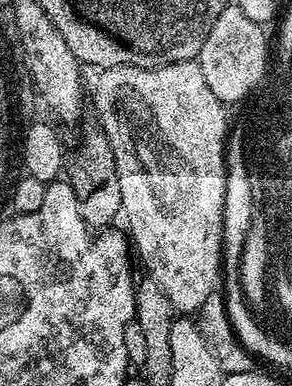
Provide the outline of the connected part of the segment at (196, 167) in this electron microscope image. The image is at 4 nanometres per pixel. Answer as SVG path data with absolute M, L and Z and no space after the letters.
M193 60L193 61L191 61L191 62L171 62L171 63L170 63L170 64L166 64L166 65L165 65L165 66L151 66L151 67L150 67L150 68L142 68L142 67L141 67L141 66L115 66L115 67L114 67L114 68L110 68L110 69L109 69L109 70L100 70L100 71L99 71L99 74L98 74L98 76L100 76L100 79L98 79L98 80L97 80L97 82L96 82L96 110L97 110L97 112L98 112L98 113L100 113L100 119L98 119L98 125L99 125L99 127L100 127L100 129L101 129L101 130L103 130L103 132L104 132L104 134L105 134L105 136L106 136L106 137L107 137L107 138L108 138L108 143L109 143L109 144L110 144L110 148L111 148L111 149L112 149L112 151L113 151L113 152L114 152L114 160L115 160L115 161L116 161L116 171L117 171L117 172L118 172L118 176L119 176L119 177L120 177L120 187L121 187L121 188L122 188L122 204L121 204L121 205L120 205L120 209L121 209L121 211L122 211L122 214L123 214L123 217L124 217L124 218L125 218L125 219L126 219L126 218L127 218L127 217L128 217L128 230L129 230L129 231L128 231L128 230L127 230L127 233L128 233L128 234L129 234L129 235L130 235L130 242L131 242L131 245L132 245L132 246L133 246L133 247L134 247L134 250L135 250L135 253L136 253L136 254L137 254L137 255L138 255L138 258L139 258L139 254L138 254L138 253L140 253L140 258L141 258L141 260L142 260L142 261L144 261L144 266L145 266L145 268L146 268L146 269L148 269L148 270L145 270L145 271L147 271L147 273L148 273L148 274L149 274L149 275L150 275L150 276L151 276L151 278L152 278L152 279L154 279L154 281L155 281L155 282L158 282L158 283L160 283L160 287L161 287L161 288L162 288L162 292L166 292L166 296L167 296L167 297L168 297L168 299L169 299L169 300L170 300L170 304L171 304L171 305L172 305L172 308L173 308L173 311L176 311L176 312L198 312L198 311L200 311L200 309L201 309L201 308L202 308L202 304L203 304L203 303L204 303L204 302L205 302L205 300L206 300L206 296L210 296L210 292L214 292L214 291L215 291L215 290L217 290L217 289L218 289L218 287L219 287L219 286L220 286L220 285L221 285L221 282L222 282L222 263L221 263L221 260L220 260L220 249L221 249L221 248L222 248L222 204L223 204L223 203L224 203L224 201L225 201L225 200L226 200L226 168L225 168L225 167L224 167L224 148L225 148L225 145L226 145L226 139L227 139L227 138L228 138L228 136L229 136L229 131L230 131L230 118L229 118L229 117L228 117L228 115L227 115L227 114L226 114L226 112L225 112L225 111L224 111L224 105L225 105L225 103L223 103L223 102L220 102L220 101L219 101L219 100L218 100L218 96L214 96L214 92L210 92L210 84L206 84L206 76L202 76L202 68L201 68L201 67L200 67L200 63L199 63L199 61L196 61L196 60Z

